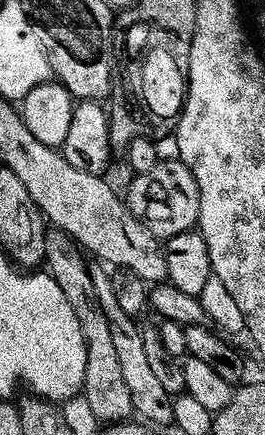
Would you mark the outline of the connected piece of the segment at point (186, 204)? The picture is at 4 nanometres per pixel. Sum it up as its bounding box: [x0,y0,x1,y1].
[128,160,200,240]

